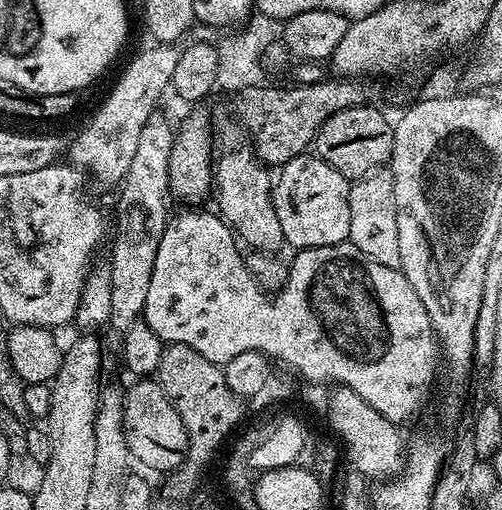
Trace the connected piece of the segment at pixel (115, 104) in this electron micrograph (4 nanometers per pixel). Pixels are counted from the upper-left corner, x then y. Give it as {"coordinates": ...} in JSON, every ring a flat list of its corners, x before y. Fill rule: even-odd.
{"coordinates":[[157,43,155,46,151,46,152,48,148,48,145,52,140,52,136,57,133,58,132,61,129,62,128,65,124,68,124,73,121,74,120,77,116,80,116,85,112,88,112,93,109,94,108,97,104,100,104,105,101,106,100,109,97,110,96,113,92,116,92,121,89,122,88,125,85,126,84,129,81,130,80,133,76,136,76,141,73,144,70,144,70,152,72,148,72,157,70,157,71,163,75,165,75,167,83,170,89,177,92,176,96,180,101,180,104,184,112,184,115,185,117,182,123,180,124,175,126,174,126,170,130,166,130,158,134,158,134,150,138,150,138,137,142,135,142,126,146,126,146,122,149,118,154,115,157,111,156,103,159,102,160,99,164,96,164,91,168,92,170,85,172,83,172,75,174,74,174,68,177,66,181,54,181,49,179,47,173,46,171,44,162,44]]}

